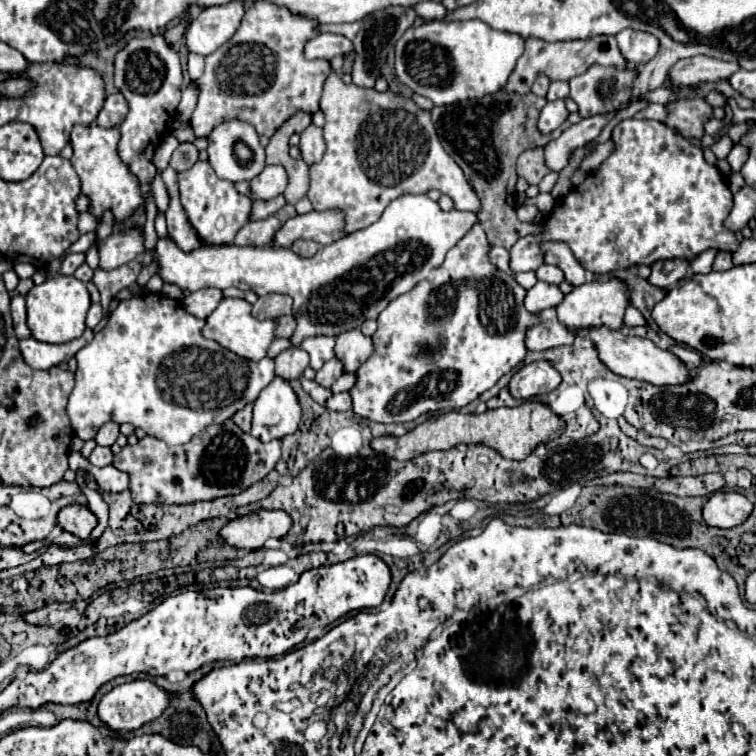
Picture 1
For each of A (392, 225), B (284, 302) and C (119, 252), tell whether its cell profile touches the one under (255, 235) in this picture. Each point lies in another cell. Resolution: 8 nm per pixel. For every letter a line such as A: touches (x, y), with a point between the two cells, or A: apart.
A: touches (252, 245)
B: apart
C: apart

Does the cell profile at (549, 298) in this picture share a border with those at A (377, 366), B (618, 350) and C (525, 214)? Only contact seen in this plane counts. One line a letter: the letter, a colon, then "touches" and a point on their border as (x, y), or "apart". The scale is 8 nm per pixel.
A: touches (527, 308)
B: apart
C: apart

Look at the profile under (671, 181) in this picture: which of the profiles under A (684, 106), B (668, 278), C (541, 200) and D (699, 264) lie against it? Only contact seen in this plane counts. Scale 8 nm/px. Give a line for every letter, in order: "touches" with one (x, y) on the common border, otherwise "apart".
A: touches (676, 128)
B: touches (671, 257)
C: touches (552, 209)
D: touches (705, 250)

